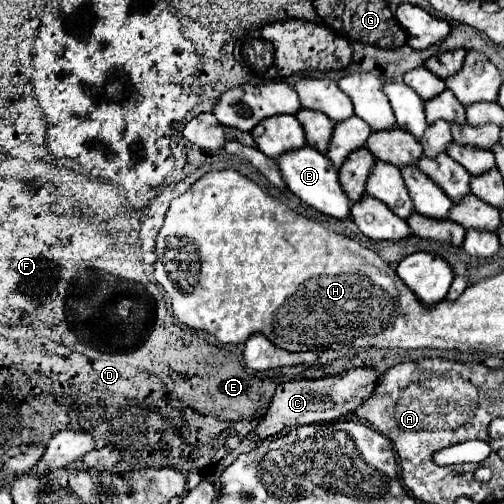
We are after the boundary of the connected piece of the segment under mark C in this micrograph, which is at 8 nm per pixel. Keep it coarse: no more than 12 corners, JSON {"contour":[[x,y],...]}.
{"contour":[[373,368],[281,384],[257,424],[267,438],[353,412]]}

